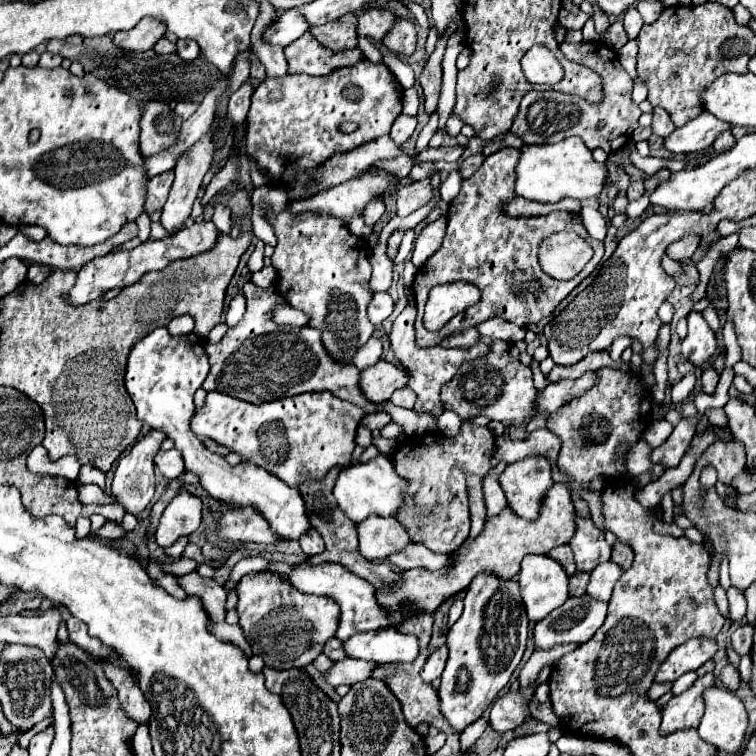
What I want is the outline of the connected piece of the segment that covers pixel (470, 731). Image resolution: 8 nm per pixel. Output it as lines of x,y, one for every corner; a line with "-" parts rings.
480,717
477,722
469,725
460,736
461,751
469,751
488,725
489,722
483,717

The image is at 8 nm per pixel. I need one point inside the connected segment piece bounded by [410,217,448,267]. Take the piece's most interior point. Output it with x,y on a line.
428,241

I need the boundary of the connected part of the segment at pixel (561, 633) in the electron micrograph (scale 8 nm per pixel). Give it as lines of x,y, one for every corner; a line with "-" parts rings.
590,595
570,597
562,607
536,623
536,647
548,649
558,643
586,643
602,627
606,611
606,601
598,601

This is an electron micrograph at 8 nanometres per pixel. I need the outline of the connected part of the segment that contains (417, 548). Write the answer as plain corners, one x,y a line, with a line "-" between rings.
410,543
406,549
398,551
398,553
390,553
388,561
400,569
414,569
414,567
424,567
428,571
438,571
446,565
448,555
436,555
430,549
426,549
424,545
418,543

